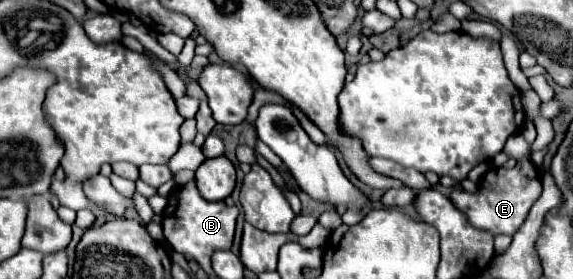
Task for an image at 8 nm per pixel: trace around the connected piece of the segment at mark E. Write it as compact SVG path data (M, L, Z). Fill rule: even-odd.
M530 158L518 160L518 164L512 170L506 168L492 168L480 182L480 188L476 194L470 194L466 190L454 190L450 200L468 216L470 224L480 230L490 230L492 234L514 234L522 222L526 220L532 204L538 200L542 192L540 178L536 174L536 168L532 166Z

